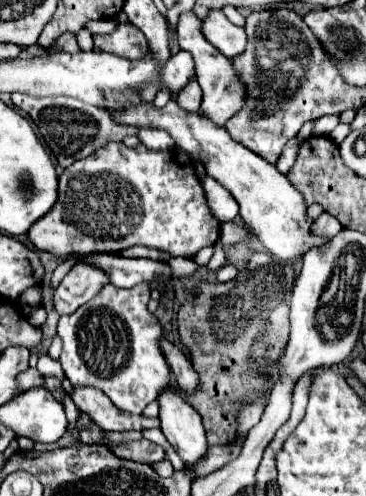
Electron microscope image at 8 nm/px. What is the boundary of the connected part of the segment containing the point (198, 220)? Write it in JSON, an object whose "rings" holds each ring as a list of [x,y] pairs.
{"rings":[[[109,142],[89,158],[65,168],[59,180],[59,202],[55,204],[55,210],[43,216],[43,220],[27,232],[29,242],[37,250],[57,258],[91,252],[119,252],[131,246],[149,246],[165,250],[171,256],[193,258],[201,248],[213,246],[219,240],[221,224],[207,206],[203,186],[195,174],[195,162],[179,148],[151,150],[143,144],[127,148],[123,142]]]}

